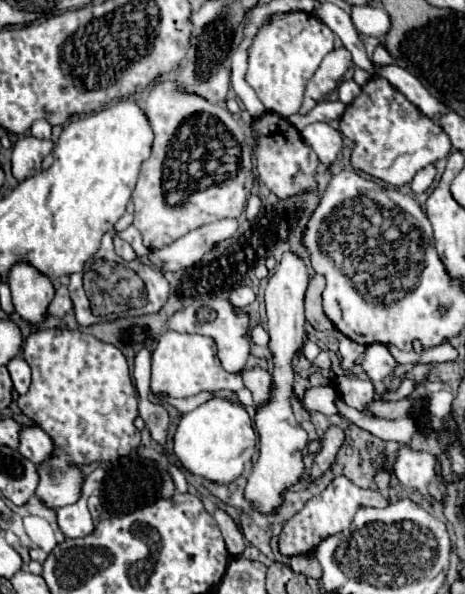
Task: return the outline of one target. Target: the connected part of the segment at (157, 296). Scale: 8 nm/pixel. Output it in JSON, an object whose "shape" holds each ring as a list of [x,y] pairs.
{"shape":[[[134,259],[126,263],[130,269],[136,269],[138,277],[146,283],[148,289],[148,303],[142,309],[132,309],[132,315],[146,315],[156,313],[168,299],[168,281],[158,269],[152,269],[150,265],[144,265],[140,259]]]}

